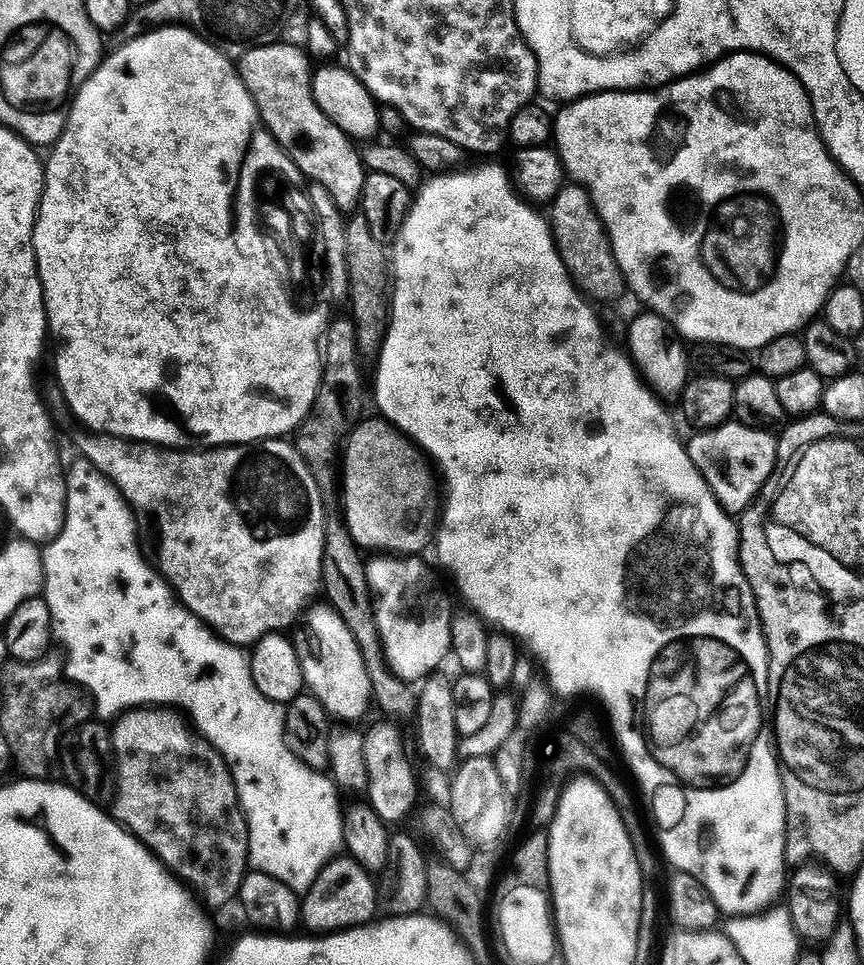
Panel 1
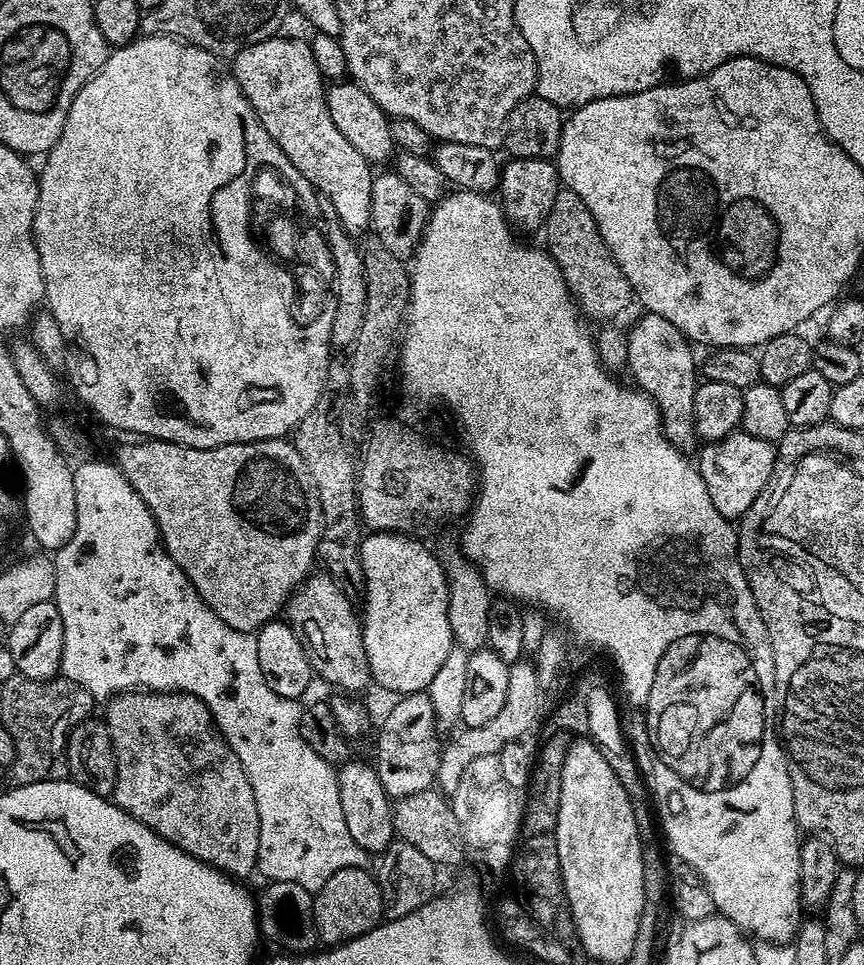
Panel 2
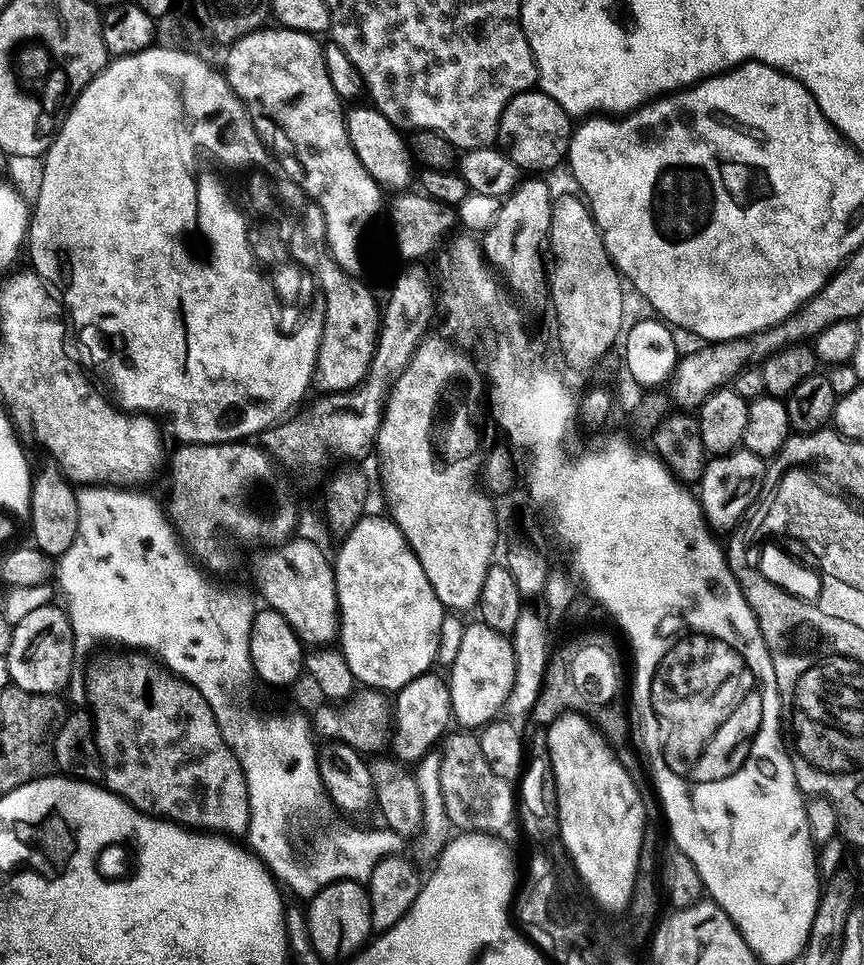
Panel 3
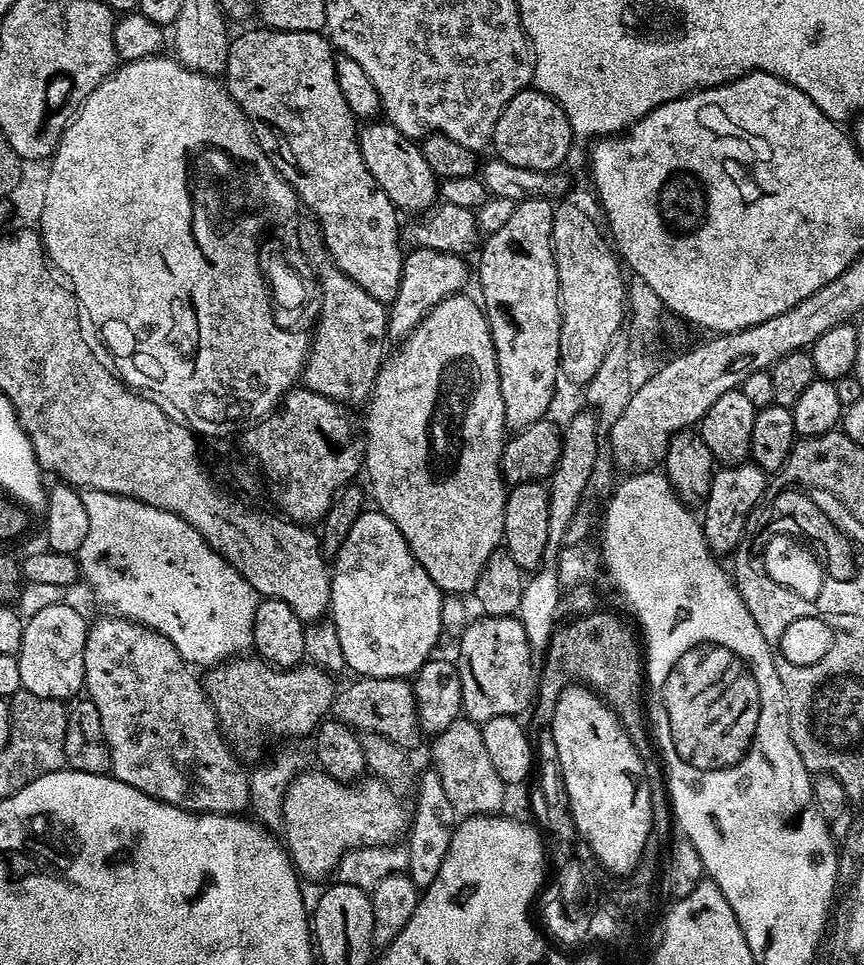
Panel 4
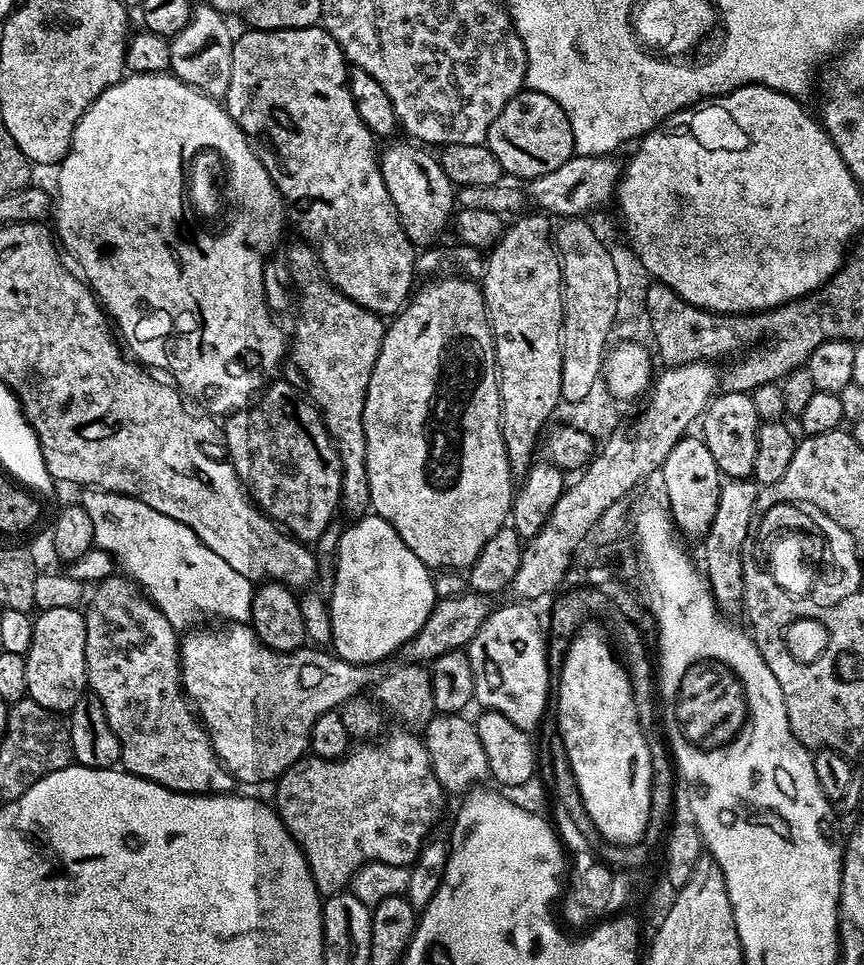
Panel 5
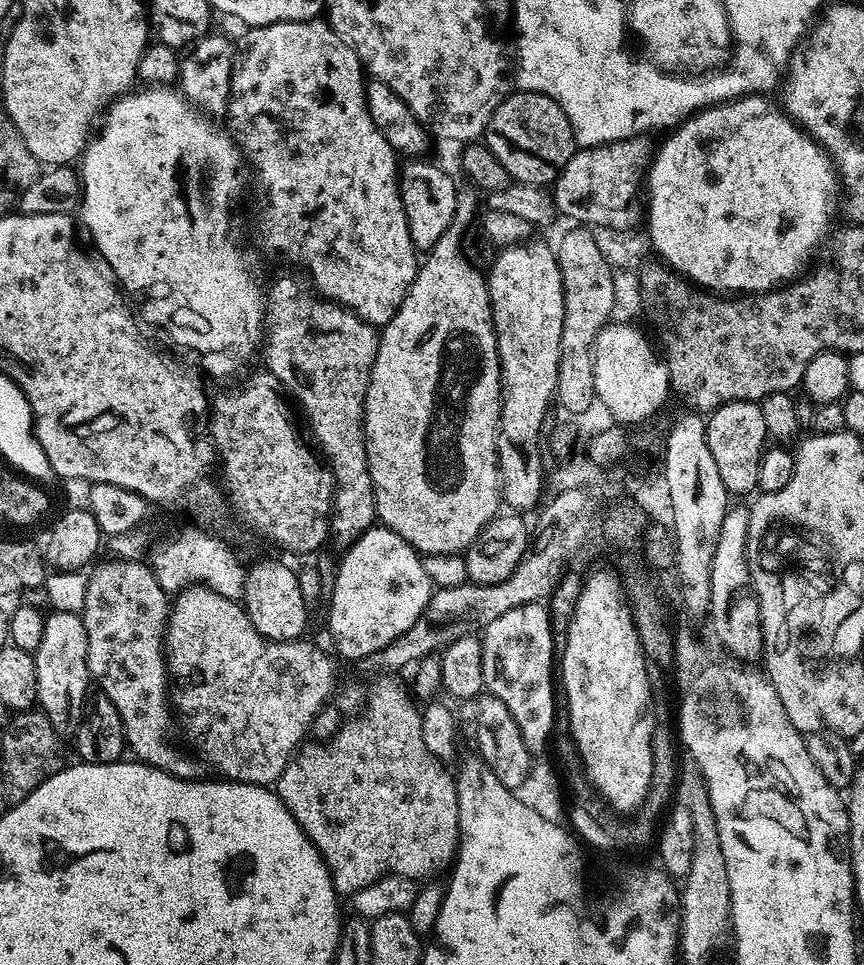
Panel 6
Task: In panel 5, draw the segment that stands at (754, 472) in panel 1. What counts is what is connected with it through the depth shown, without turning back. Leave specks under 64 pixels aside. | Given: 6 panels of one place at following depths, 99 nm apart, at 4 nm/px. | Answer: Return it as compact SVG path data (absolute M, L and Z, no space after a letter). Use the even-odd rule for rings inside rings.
M749 478L746 480L728 480L721 483L720 497L718 498L718 510L714 510L714 522L710 526L710 530L704 536L702 541L702 547L704 547L704 564L702 560L702 568L706 573L706 579L708 581L708 587L712 589L712 596L716 599L716 606L720 609L721 613L729 614L728 612L740 612L744 603L744 579L742 578L742 546L746 542L746 534L750 530L750 522L753 520L753 516L756 512L756 493L758 491L758 485L755 480Z

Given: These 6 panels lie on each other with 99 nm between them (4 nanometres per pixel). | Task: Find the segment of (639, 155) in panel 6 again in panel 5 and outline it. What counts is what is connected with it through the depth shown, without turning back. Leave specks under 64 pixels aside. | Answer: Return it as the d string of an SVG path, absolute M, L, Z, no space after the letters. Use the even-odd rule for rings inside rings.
M573 154L564 165L558 166L556 170L552 170L548 174L542 174L541 177L531 181L531 199L533 196L533 198L545 208L541 208L545 213L551 214L553 217L560 216L559 218L580 218L585 214L591 214L597 210L603 209L606 206L603 204L608 204L611 200L613 203L614 197L618 192L618 185L622 175L621 161L618 162L612 159L616 158L613 158L611 155L577 156Z

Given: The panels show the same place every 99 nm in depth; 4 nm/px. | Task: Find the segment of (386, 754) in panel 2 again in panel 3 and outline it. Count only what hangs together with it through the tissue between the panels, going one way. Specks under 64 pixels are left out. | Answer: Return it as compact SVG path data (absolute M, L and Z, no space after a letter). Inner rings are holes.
M425 674L414 678L394 696L394 727L390 737L390 752L397 761L417 762L441 743L440 735L453 723L452 703L443 675Z

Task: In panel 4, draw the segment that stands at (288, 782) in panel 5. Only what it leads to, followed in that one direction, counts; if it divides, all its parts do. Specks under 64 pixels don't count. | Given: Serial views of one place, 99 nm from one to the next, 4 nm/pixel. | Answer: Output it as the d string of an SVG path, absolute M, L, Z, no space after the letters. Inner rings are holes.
M297 771L296 776L284 790L284 801L280 818L284 828L283 843L292 858L292 867L305 881L324 880L331 877L340 865L340 859L356 848L383 848L395 845L395 840L403 841L410 827L410 808L396 797L397 789L377 778L357 779L355 782L335 780L325 772Z

